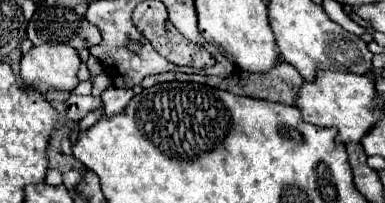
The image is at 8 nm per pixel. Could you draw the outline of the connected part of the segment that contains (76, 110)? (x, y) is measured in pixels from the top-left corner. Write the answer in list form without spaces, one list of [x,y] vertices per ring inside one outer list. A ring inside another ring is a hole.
[[[70,96],[68,98],[68,108],[66,108],[66,118],[76,122],[82,120],[90,110],[102,106],[102,100],[96,96]]]

